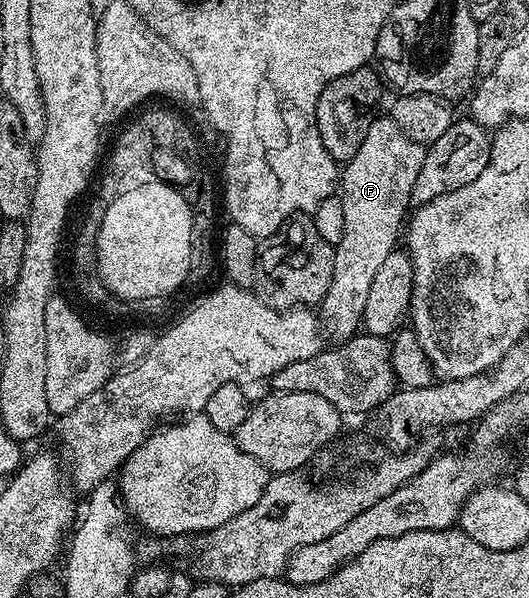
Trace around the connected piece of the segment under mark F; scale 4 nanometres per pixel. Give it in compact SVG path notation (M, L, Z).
M379 114L369 126L365 142L357 146L357 154L353 154L353 158L342 165L341 199L345 206L345 234L341 234L341 242L334 245L333 282L329 282L329 290L321 305L321 324L328 337L336 336L336 341L342 342L350 340L360 331L369 285L373 283L381 262L385 262L385 258L396 251L398 244L395 243L398 240L400 243L401 229L412 207L411 191L417 182L417 174L421 174L421 162L425 162L426 153L427 148L406 136L390 115Z

